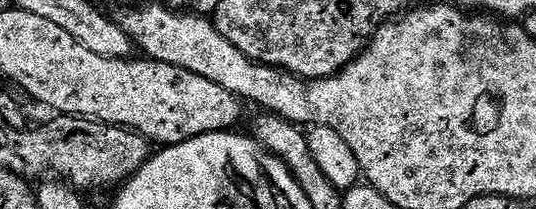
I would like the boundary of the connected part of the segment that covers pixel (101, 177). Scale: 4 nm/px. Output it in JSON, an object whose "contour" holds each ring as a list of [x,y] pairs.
{"contour":[[[56,116],[52,119],[54,120],[46,123],[45,126],[36,129],[33,127],[22,133],[22,142],[26,142],[26,146],[22,146],[22,150],[26,150],[26,158],[22,158],[22,162],[26,162],[26,170],[22,170],[21,175],[24,179],[35,180],[34,178],[38,177],[41,179],[46,176],[44,174],[49,167],[57,173],[55,175],[59,179],[74,189],[82,192],[102,190],[105,186],[117,187],[133,178],[136,171],[151,157],[151,143],[134,130],[123,126],[110,126],[108,123],[97,122],[91,118]]]}

